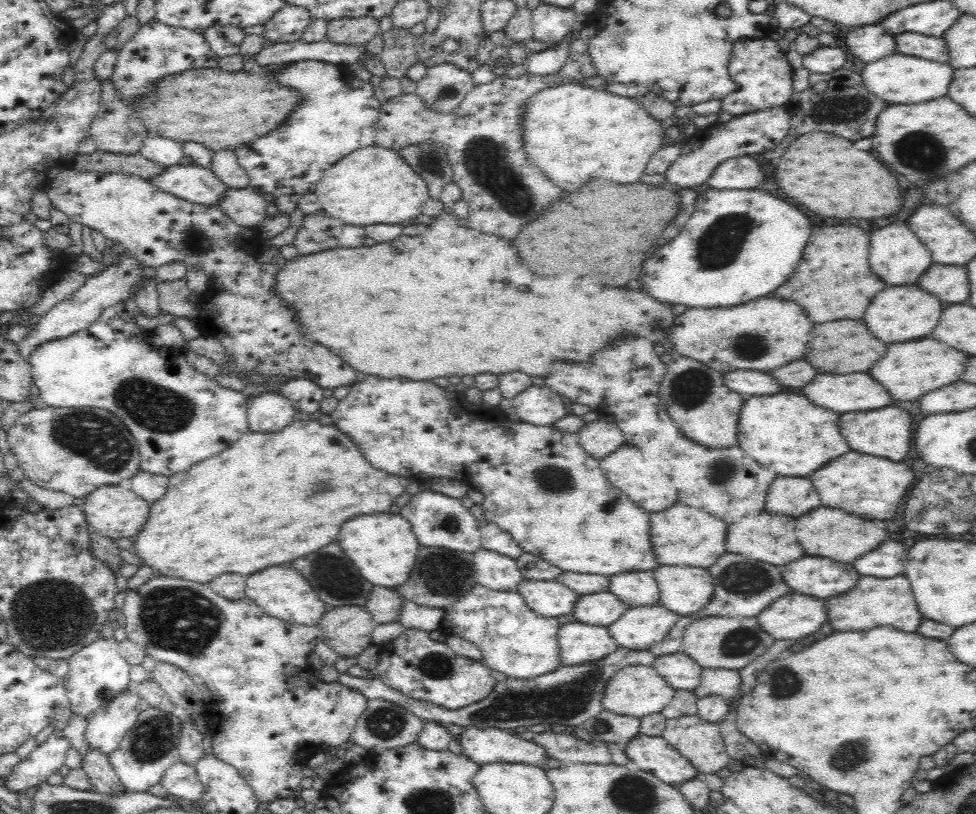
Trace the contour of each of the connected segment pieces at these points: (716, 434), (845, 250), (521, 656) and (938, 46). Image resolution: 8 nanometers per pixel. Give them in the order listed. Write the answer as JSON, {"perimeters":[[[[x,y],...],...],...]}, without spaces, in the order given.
{"perimeters":[[[[677,356],[675,361],[667,365],[667,371],[659,388],[662,405],[666,407],[666,413],[681,430],[681,433],[694,442],[708,448],[730,448],[737,445],[738,414],[742,408],[742,395],[730,391],[722,383],[722,373],[694,359]]],[[[858,226],[814,228],[794,274],[770,296],[788,298],[802,306],[812,324],[824,324],[840,318],[860,320],[870,300],[886,286],[868,266],[868,240],[870,234]]],[[[477,584],[468,594],[457,600],[452,606],[443,609],[440,637],[450,634],[460,636],[468,642],[473,642],[481,651],[482,661],[490,670],[502,672],[507,678],[518,678],[526,680],[536,678],[556,670],[560,666],[560,655],[558,655],[557,634],[561,624],[556,618],[545,618],[535,614],[522,600],[520,593],[514,591],[495,591],[488,587]]],[[[898,34],[894,40],[900,54],[912,54],[916,58],[928,58],[932,62],[948,62],[948,50],[942,38],[922,34]]]]}

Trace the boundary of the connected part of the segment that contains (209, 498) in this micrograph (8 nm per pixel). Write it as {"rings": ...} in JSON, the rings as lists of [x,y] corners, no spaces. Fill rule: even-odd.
{"rings":[[[296,419],[290,426],[277,433],[252,433],[248,431],[240,436],[230,448],[226,448],[226,450],[222,450],[222,452],[218,452],[218,454],[214,454],[214,456],[198,462],[198,464],[189,466],[184,472],[174,474],[174,477],[169,478],[164,497],[149,507],[147,524],[144,524],[144,527],[132,536],[134,542],[130,551],[142,559],[142,565],[152,568],[155,576],[184,579],[190,582],[200,582],[200,584],[206,584],[220,574],[240,574],[240,576],[249,577],[254,572],[260,572],[268,566],[292,562],[296,558],[302,558],[302,556],[316,552],[318,548],[334,542],[338,538],[340,526],[358,514],[384,512],[388,506],[393,504],[395,498],[405,492],[408,481],[400,475],[388,474],[388,472],[382,472],[382,470],[368,466],[368,462],[362,457],[360,449],[354,445],[354,441],[338,430],[334,424],[322,425],[317,420],[300,421]]]}

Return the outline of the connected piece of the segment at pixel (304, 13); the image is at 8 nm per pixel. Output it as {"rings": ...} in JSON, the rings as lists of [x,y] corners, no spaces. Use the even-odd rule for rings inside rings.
{"rings":[[[285,4],[263,25],[262,36],[272,45],[297,42],[302,39],[304,30],[308,28],[312,20],[308,10]]]}

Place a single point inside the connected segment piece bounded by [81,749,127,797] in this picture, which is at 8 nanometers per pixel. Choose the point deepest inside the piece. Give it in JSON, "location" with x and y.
{"location":[103,779]}

